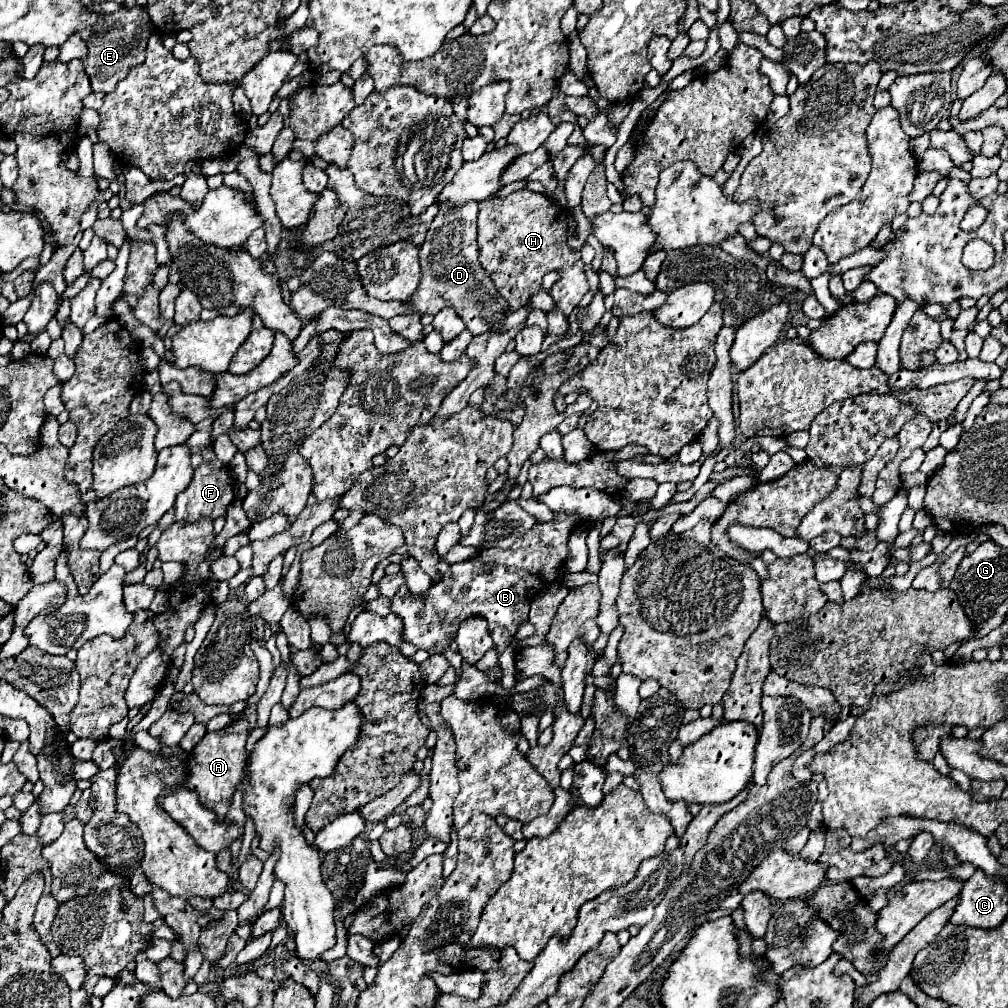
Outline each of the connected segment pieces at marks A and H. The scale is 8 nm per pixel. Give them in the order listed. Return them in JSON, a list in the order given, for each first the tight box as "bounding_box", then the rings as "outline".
[{"bounding_box":[186,718,248,822],"outline":[[[240,718],[240,720],[234,720],[232,724],[228,724],[226,728],[218,730],[218,732],[208,732],[194,746],[194,750],[188,754],[186,784],[198,792],[200,802],[206,808],[210,808],[216,814],[216,820],[220,820],[220,822],[226,818],[232,794],[244,778],[244,770],[246,770],[246,748],[244,748],[244,744],[246,744],[246,738],[248,738],[248,720]]]},{"bounding_box":[478,190,588,316],"outline":[[[516,190],[506,198],[480,202],[478,246],[480,264],[514,310],[530,304],[530,298],[540,290],[542,276],[552,270],[560,274],[560,280],[552,286],[550,296],[566,316],[588,292],[580,252],[568,244],[568,210],[554,198],[530,190]]]}]

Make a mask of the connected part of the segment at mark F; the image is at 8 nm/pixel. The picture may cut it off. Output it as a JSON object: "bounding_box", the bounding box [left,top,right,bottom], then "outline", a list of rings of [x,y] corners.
{"bounding_box":[174,420,236,524],"outline":[[[202,420],[194,434],[188,438],[188,446],[190,446],[190,454],[192,454],[192,468],[194,468],[194,478],[190,482],[190,486],[176,498],[174,504],[174,516],[176,522],[184,522],[184,524],[192,524],[198,522],[202,518],[220,518],[226,516],[228,506],[234,502],[236,498],[236,488],[234,488],[234,480],[230,476],[230,468],[220,462],[214,454],[214,450],[210,448],[210,430],[212,430],[212,420]]]}

